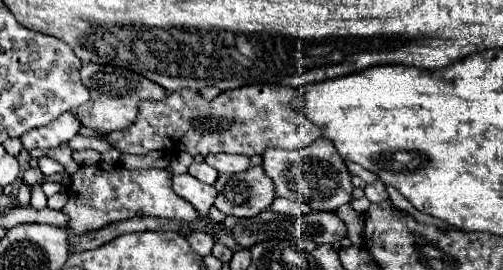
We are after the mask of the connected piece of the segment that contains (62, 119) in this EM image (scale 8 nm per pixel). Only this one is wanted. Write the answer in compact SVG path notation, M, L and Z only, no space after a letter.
M65 112L57 120L23 134L21 142L23 142L23 146L27 150L33 150L33 148L57 148L63 142L69 142L79 132L79 128L81 128L81 122L71 112Z

